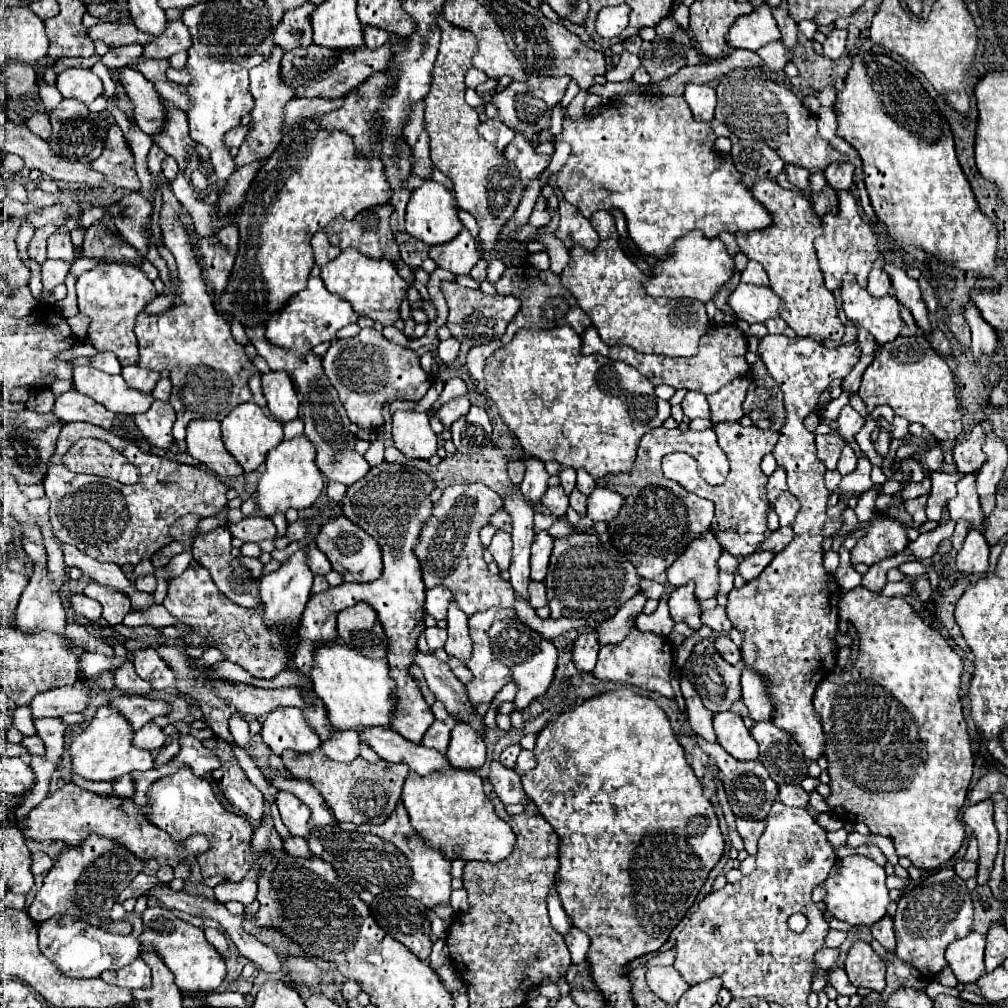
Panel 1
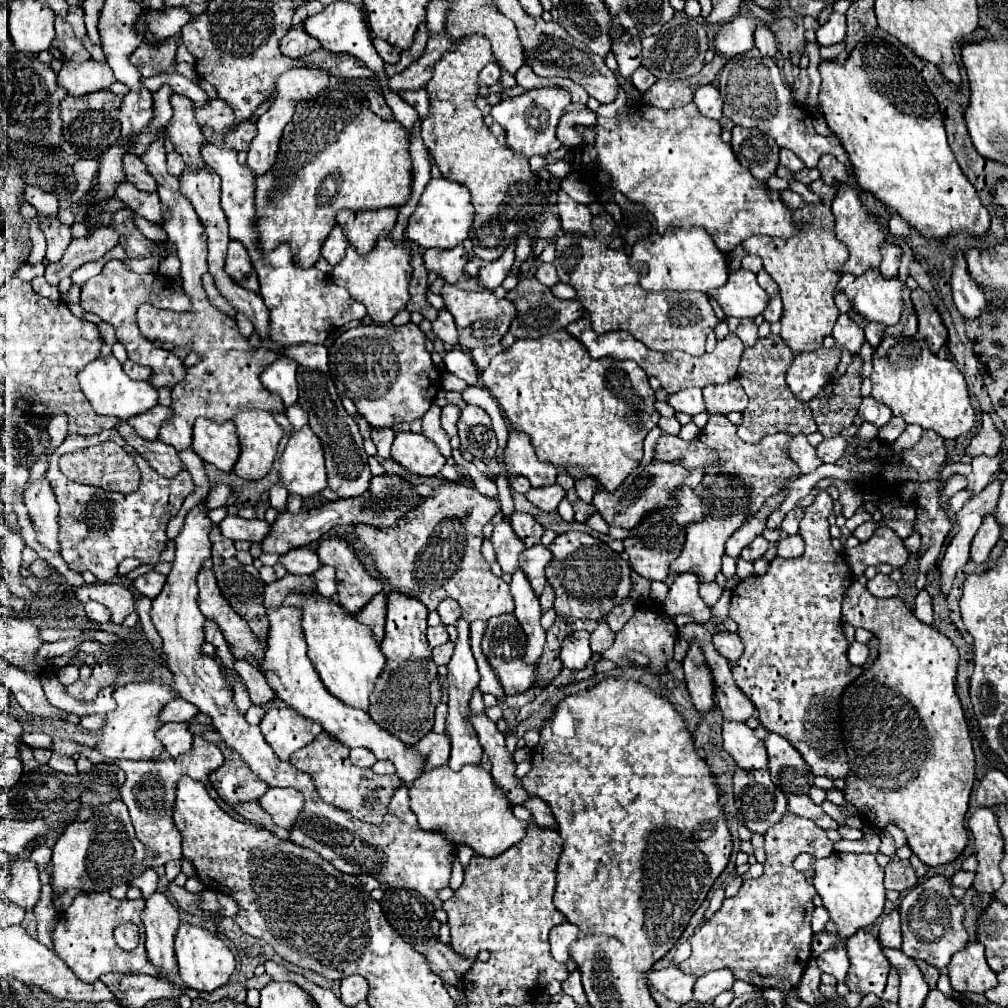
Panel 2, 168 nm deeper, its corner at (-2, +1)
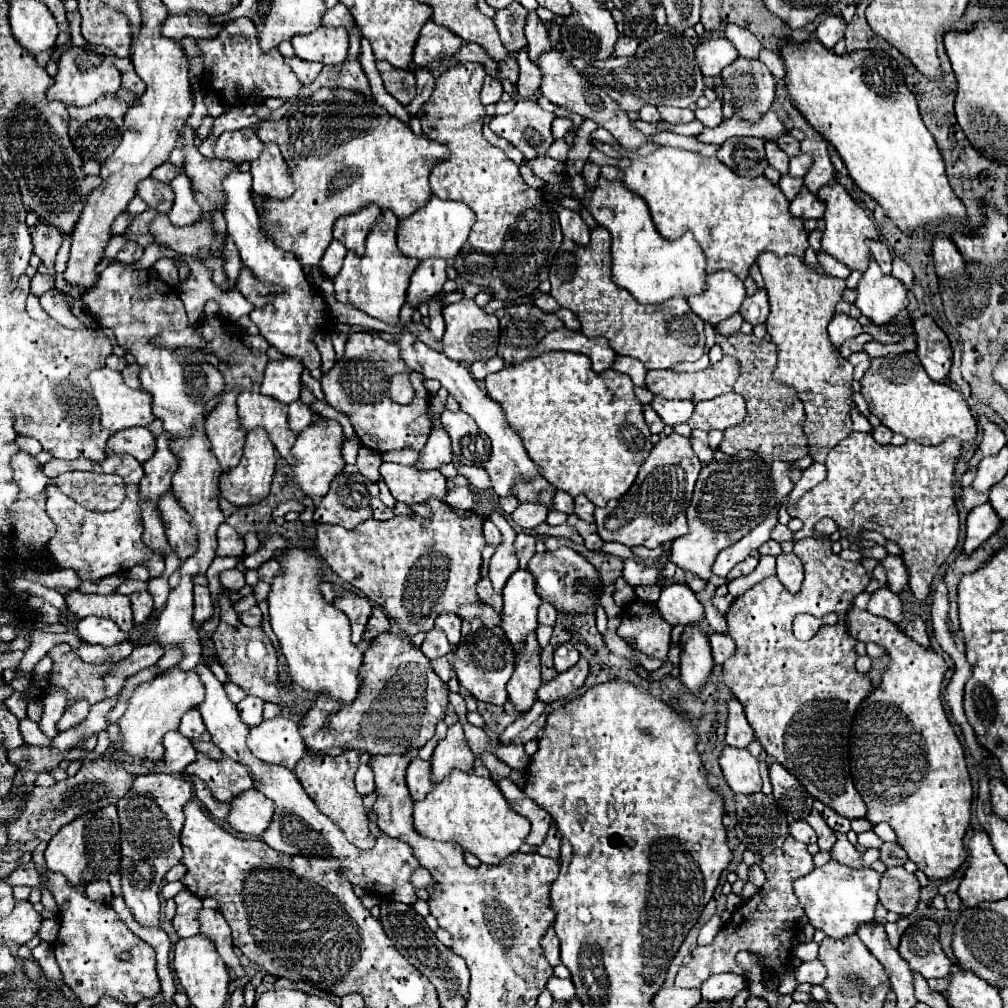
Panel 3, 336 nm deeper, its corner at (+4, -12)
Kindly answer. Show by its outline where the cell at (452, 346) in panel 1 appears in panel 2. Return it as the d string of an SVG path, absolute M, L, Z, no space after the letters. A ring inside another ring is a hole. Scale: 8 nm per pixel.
M447 309L439 311L439 317L431 323L435 329L435 335L443 339L445 349L459 349L459 337L457 337L457 327L453 323L453 317Z

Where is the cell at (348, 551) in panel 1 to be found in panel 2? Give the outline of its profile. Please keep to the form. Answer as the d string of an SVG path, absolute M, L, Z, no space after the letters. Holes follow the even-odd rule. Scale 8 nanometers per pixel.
M333 535L323 539L317 555L323 565L333 565L337 569L337 595L347 611L357 613L357 609L383 589L383 583L369 575L353 545L343 537Z

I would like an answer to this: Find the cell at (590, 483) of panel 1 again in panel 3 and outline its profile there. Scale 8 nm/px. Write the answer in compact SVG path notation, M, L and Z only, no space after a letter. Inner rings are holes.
M577 496L575 498L575 514L581 518L581 520L585 520L585 522L593 522L593 510L595 510L595 506L593 506L593 502L587 498L587 496Z

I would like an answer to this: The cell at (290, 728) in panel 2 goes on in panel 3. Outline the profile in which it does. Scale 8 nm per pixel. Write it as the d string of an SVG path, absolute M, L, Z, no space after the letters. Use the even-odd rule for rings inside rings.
M285 716L263 720L249 730L249 750L267 764L281 764L289 770L307 754L297 722Z

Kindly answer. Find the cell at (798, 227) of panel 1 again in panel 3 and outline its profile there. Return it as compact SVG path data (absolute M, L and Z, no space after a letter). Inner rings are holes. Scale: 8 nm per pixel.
M763 252L763 254L759 254L757 264L761 268L761 274L765 280L765 290L769 294L769 302L771 302L771 314L769 314L765 326L767 326L767 332L771 334L771 340L779 352L779 362L773 370L773 380L777 384L785 384L785 386L791 386L797 390L797 396L803 402L805 414L807 414L803 432L807 436L809 456L815 462L825 462L827 452L853 432L851 416L849 416L851 414L851 394L853 394L853 388L851 388L853 366L839 354L839 350L831 344L829 334L827 334L827 324L831 322L831 318L835 314L837 302L841 300L841 294L845 290L845 280L833 278L833 276L821 276L821 274L813 272L811 268L807 268L805 262L795 256L779 258L771 252Z

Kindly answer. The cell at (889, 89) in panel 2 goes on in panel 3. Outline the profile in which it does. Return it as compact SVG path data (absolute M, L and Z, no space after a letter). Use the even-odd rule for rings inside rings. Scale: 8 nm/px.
M811 38L801 44L787 40L781 46L779 56L787 70L785 86L793 106L817 132L825 136L827 142L835 146L855 184L865 194L873 196L903 232L913 232L917 226L927 222L943 222L949 218L965 220L965 206L947 182L943 158L931 132L921 120L917 100L905 86L903 74L889 54L883 50L855 50L851 54L837 56L835 52L823 48L819 40Z

